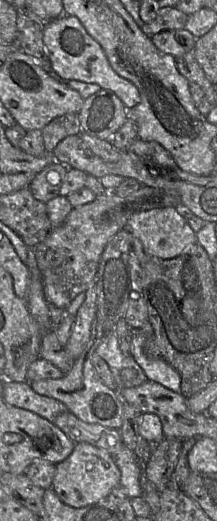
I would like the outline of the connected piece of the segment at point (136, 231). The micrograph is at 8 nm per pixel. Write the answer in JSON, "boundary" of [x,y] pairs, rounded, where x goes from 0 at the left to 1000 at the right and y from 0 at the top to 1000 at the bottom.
{"boundary":[[[760,397],[622,409],[594,418],[576,440],[654,464],[677,488],[742,497],[806,495],[862,474],[908,466],[903,447],[829,399]]]}

